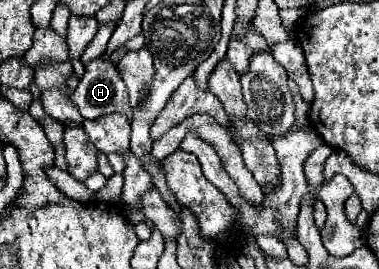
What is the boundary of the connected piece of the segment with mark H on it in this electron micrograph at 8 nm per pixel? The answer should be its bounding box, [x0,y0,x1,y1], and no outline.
[72,56,132,122]

